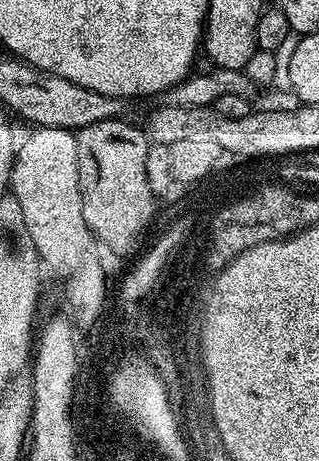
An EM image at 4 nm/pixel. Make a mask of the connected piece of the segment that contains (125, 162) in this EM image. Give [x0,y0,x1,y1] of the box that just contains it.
[76,118,156,255]

